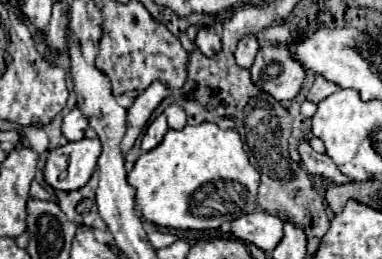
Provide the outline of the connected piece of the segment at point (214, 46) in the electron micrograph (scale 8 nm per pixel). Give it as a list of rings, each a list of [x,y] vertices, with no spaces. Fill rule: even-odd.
[[[202,28],[196,36],[196,46],[204,56],[216,56],[216,52],[220,52],[220,36],[212,30]]]

